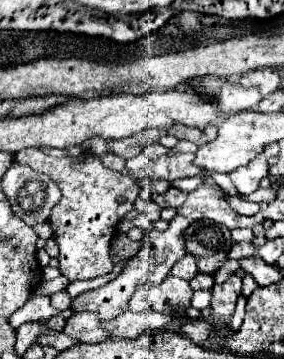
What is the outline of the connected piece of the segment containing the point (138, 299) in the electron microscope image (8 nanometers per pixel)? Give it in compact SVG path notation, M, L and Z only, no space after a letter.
M167 276L159 286L149 286L149 284L141 286L129 300L129 310L165 312L173 310L173 306L181 306L181 302L191 302L191 296L193 290L187 280L181 280L177 276Z

